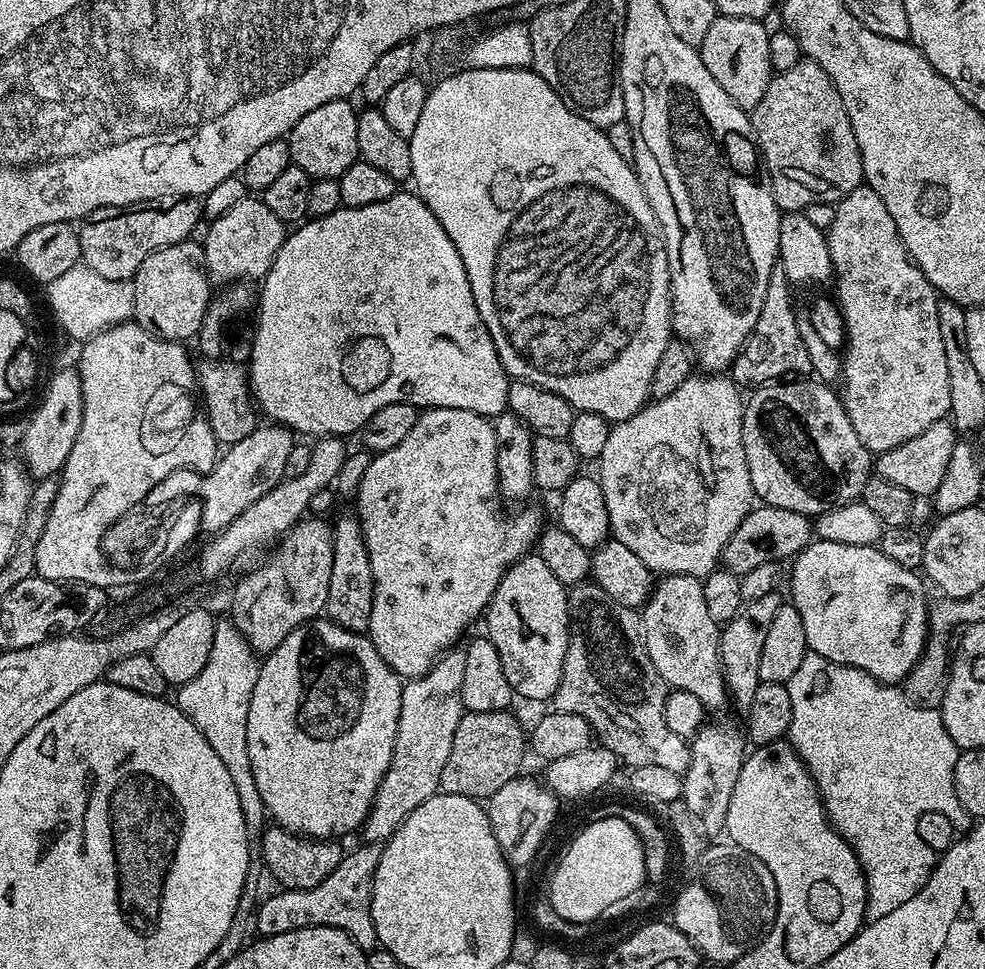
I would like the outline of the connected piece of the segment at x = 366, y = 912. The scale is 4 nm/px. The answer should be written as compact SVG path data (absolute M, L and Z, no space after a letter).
M361 843L361 848L345 851L342 862L323 882L310 890L276 890L260 904L256 912L256 928L260 936L286 934L299 928L337 928L342 930L361 948L370 953L378 947L374 918L370 914L374 870L378 870L380 844Z

